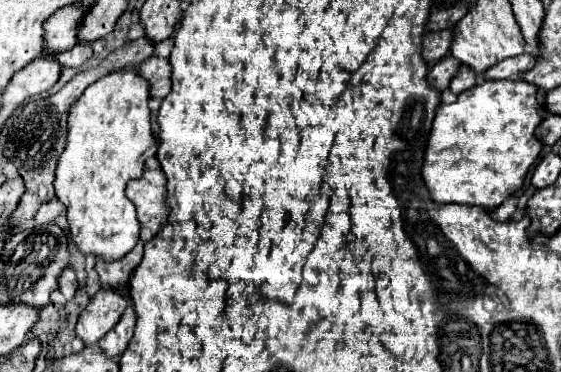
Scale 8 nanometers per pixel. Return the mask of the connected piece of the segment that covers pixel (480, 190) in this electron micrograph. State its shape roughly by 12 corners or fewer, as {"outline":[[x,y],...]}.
{"outline":[[486,81],[440,105],[422,179],[492,211],[542,151],[538,89]]}

